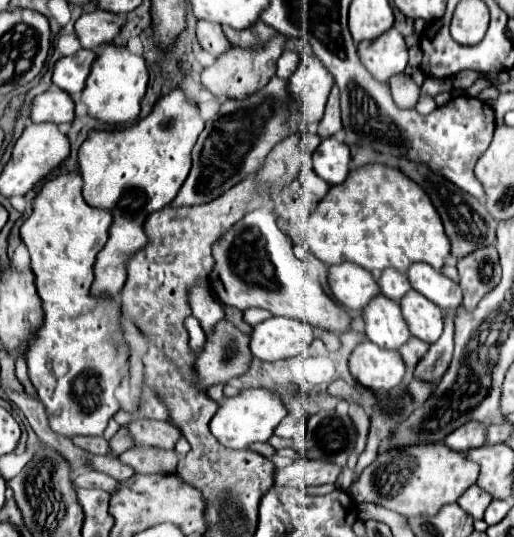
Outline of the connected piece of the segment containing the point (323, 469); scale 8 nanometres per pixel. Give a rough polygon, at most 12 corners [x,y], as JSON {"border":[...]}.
{"border":[[299,458],[275,472],[275,486],[299,488],[335,482],[341,468]]}

